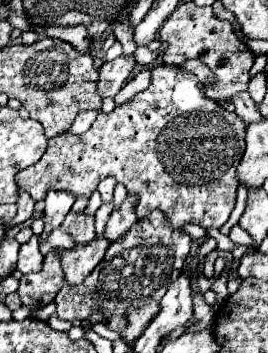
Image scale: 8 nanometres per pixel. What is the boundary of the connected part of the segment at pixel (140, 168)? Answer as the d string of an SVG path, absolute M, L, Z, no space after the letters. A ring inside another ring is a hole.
M158 65L150 69L148 89L134 95L128 103L118 105L110 115L98 113L98 119L82 135L62 133L48 141L48 149L42 159L16 175L16 185L32 195L34 201L42 201L48 189L68 191L72 197L90 197L98 183L108 175L116 177L128 189L128 195L138 195L136 217L146 219L152 211L162 211L172 227L182 223L194 223L200 227L220 229L234 209L238 177L236 167L242 159L246 125L236 113L230 113L224 105L208 99L202 91L202 83L180 69L180 65Z

